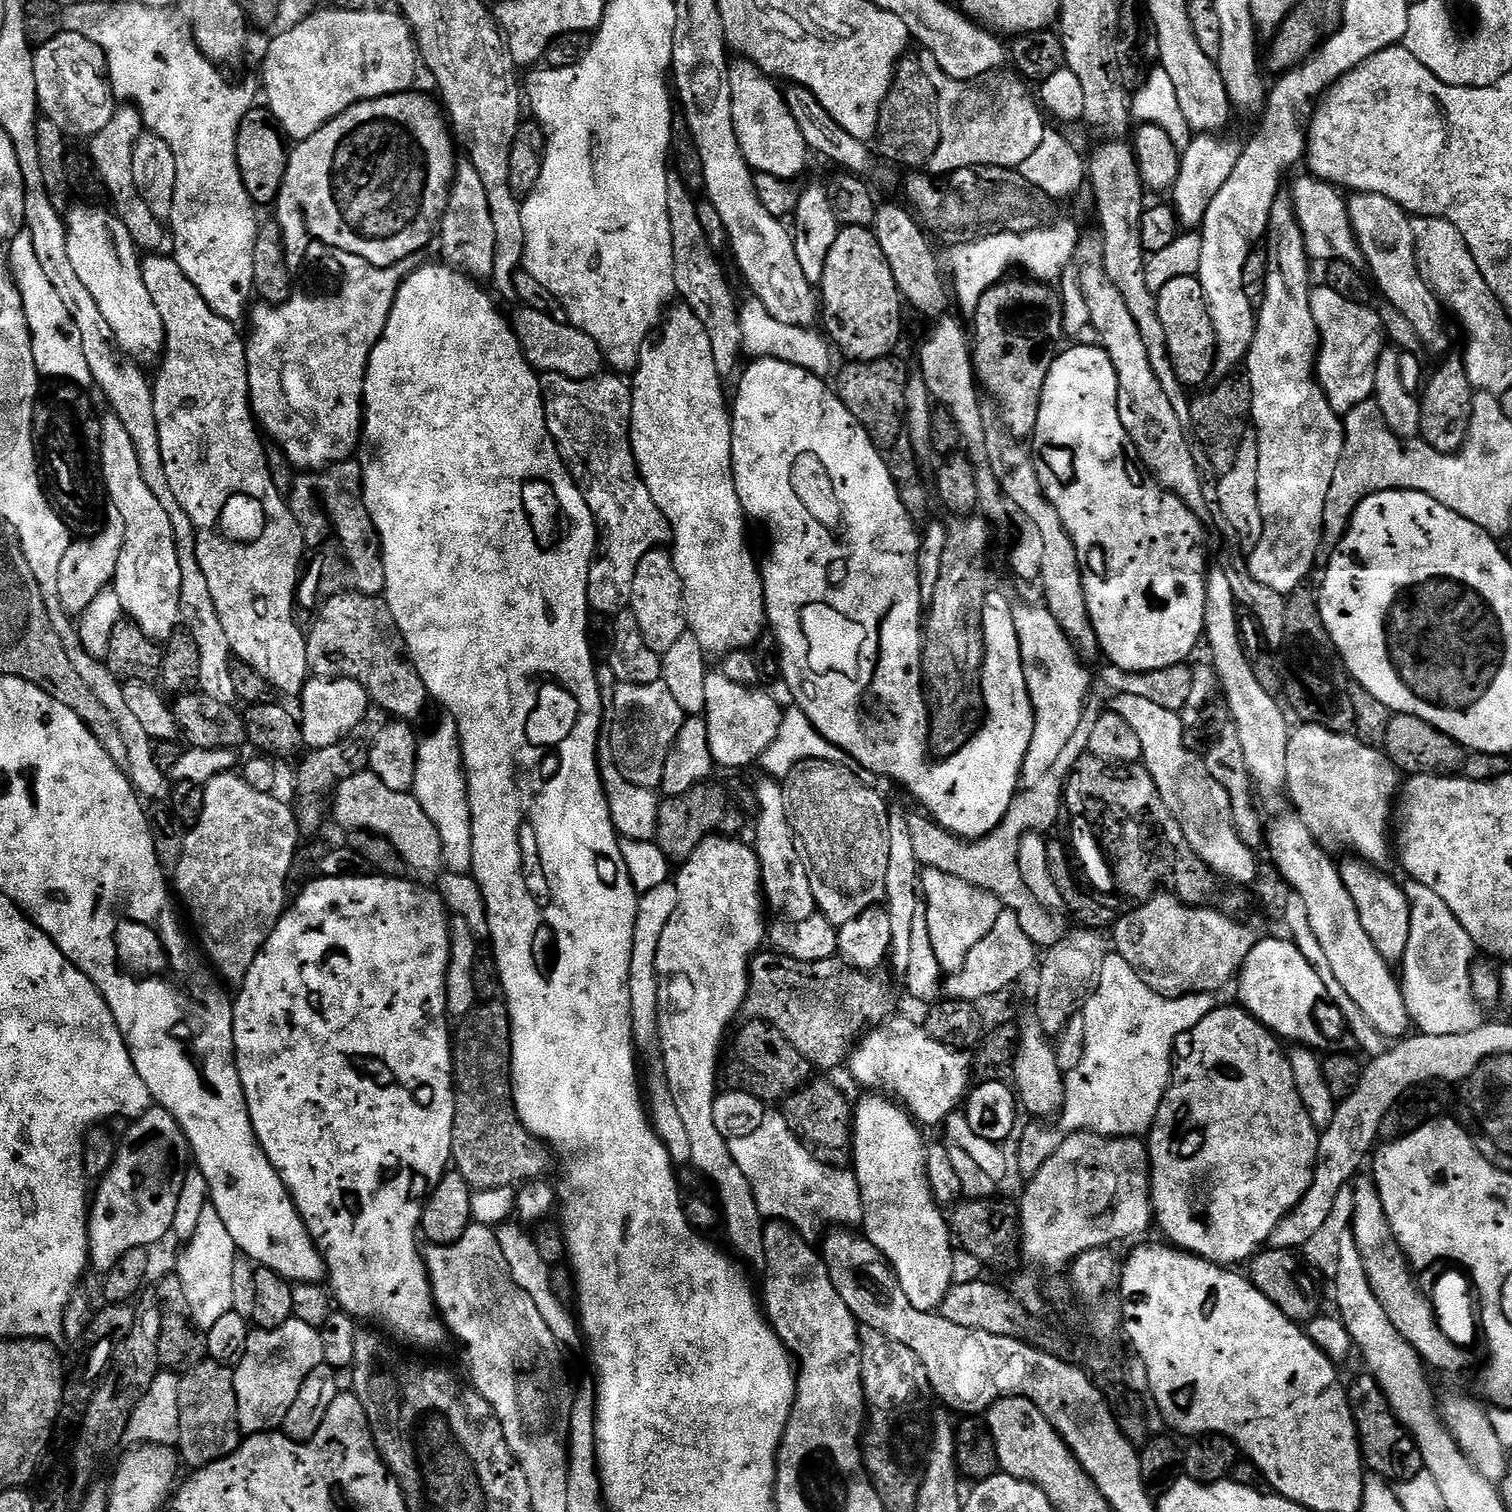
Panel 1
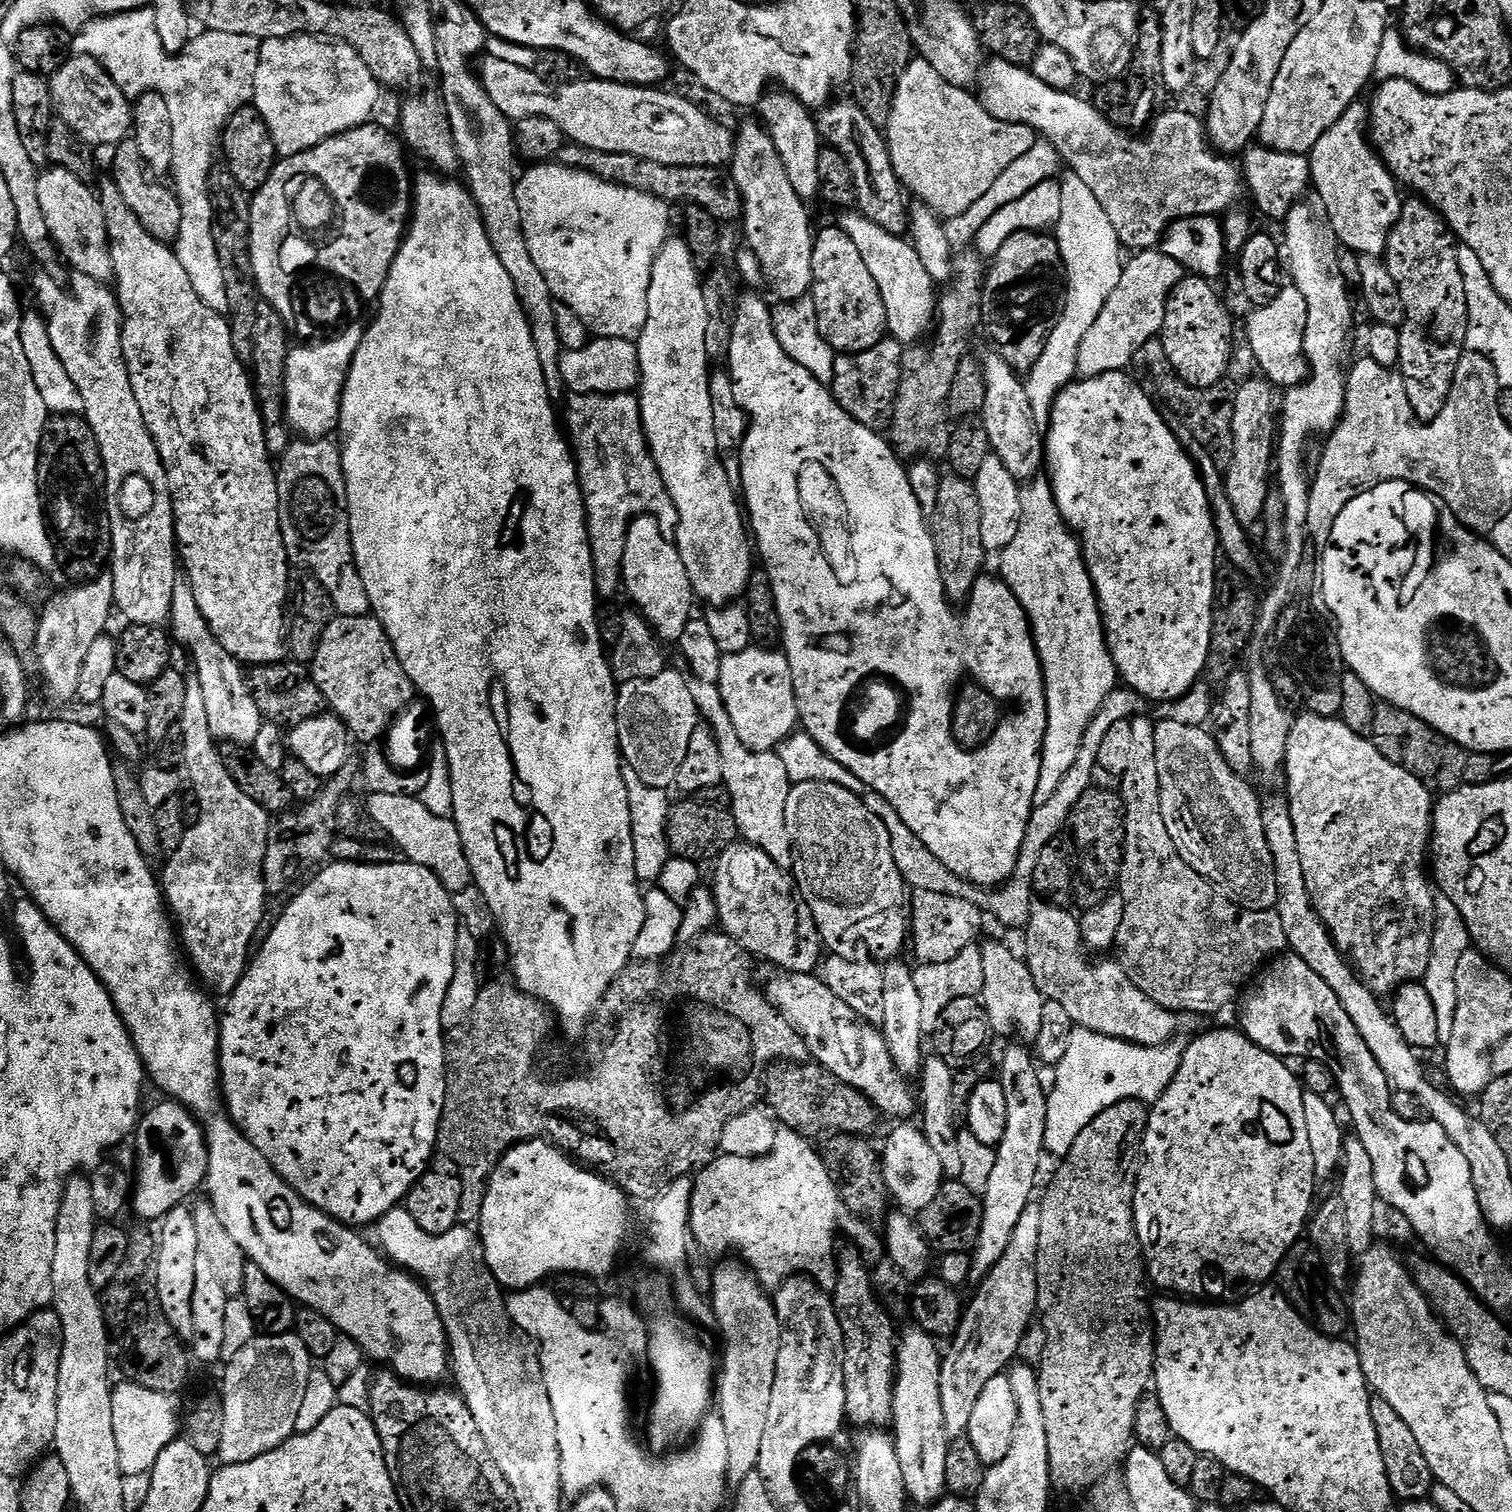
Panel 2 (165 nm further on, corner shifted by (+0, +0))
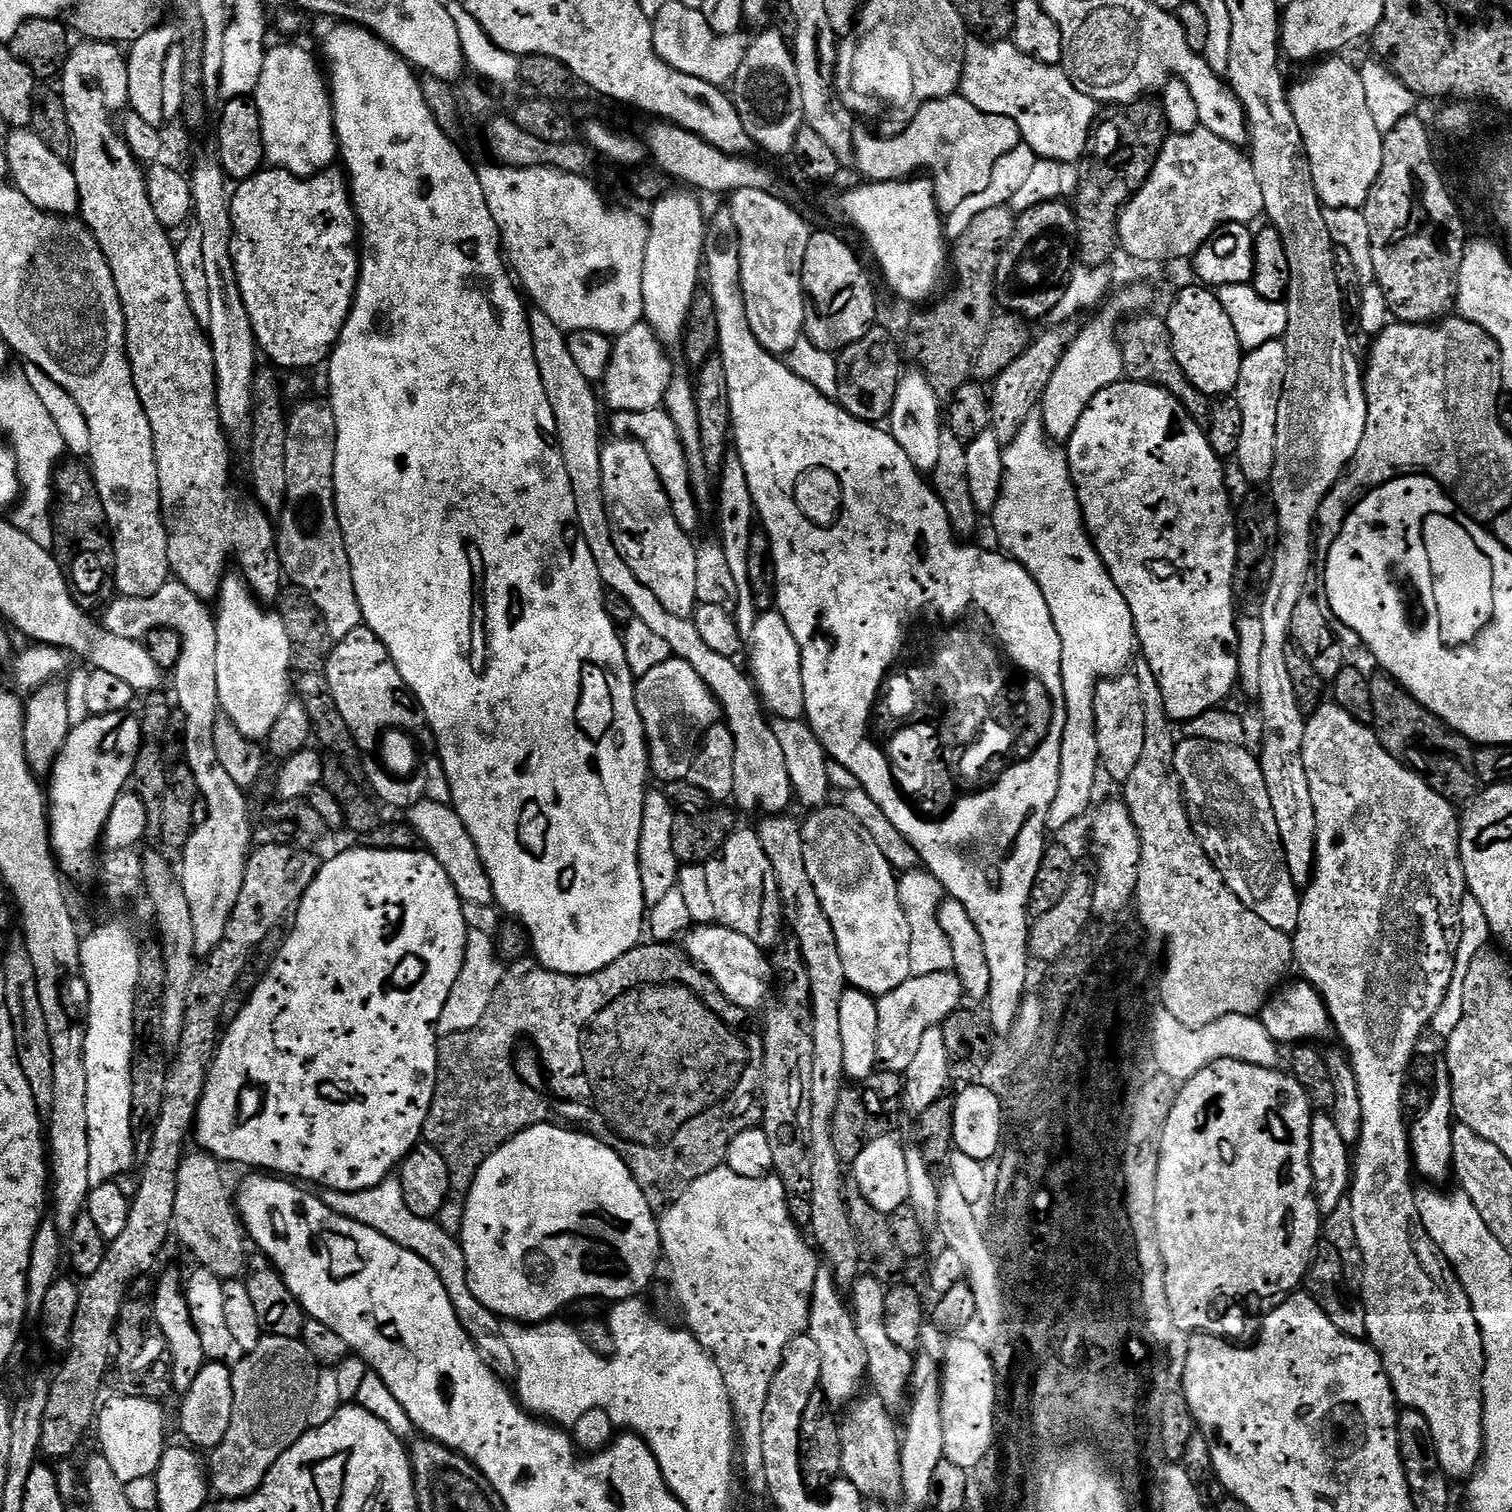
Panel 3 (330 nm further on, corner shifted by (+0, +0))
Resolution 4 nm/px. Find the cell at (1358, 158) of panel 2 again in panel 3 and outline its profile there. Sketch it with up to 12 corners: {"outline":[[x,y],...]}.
{"outline":[[1328,58],[1288,101],[1325,209],[1359,208],[1385,133],[1360,68]]}

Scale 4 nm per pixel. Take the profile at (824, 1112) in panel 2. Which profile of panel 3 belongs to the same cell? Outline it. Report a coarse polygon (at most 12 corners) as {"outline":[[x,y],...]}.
{"outline":[[899,1072],[845,1087],[832,1118],[841,1161],[893,1135],[905,1103]]}

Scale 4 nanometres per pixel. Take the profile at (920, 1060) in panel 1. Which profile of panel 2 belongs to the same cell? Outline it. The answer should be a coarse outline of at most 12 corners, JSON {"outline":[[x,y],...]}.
{"outline":[[781,971],[768,1000],[815,1063],[877,1113],[917,1097],[877,1025],[819,975]]}

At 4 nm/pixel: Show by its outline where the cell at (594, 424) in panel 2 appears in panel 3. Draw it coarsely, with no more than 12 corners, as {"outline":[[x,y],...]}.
{"outline":[[663,406],[617,412],[617,437],[644,447],[678,526],[700,524],[678,426]]}

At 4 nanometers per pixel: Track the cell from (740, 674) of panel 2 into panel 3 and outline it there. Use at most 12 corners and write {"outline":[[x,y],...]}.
{"outline":[[778,610],[757,615],[747,671],[773,717],[804,716],[802,658]]}

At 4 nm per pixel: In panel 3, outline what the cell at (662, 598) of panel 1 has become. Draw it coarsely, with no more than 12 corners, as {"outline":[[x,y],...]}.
{"outline":[[631,438],[600,449],[618,554],[670,614],[698,603],[696,544]]}

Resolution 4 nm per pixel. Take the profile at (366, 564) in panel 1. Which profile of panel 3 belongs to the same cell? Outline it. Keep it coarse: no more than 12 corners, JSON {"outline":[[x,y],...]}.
{"outline":[[288,417],[280,566],[332,641],[364,615],[336,513],[336,419]]}

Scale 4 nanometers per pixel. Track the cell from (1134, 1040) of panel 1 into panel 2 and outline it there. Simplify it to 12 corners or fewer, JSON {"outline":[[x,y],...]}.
{"outline":[[1073,1027],[1048,1092],[1044,1150],[1119,1100],[1154,1102],[1183,1043],[1147,1048]]}

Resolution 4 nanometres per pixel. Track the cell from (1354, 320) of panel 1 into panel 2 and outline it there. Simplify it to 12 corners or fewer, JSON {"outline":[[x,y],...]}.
{"outline":[[1294,286],[1248,316],[1263,379],[1280,390],[1309,375],[1306,298]]}

